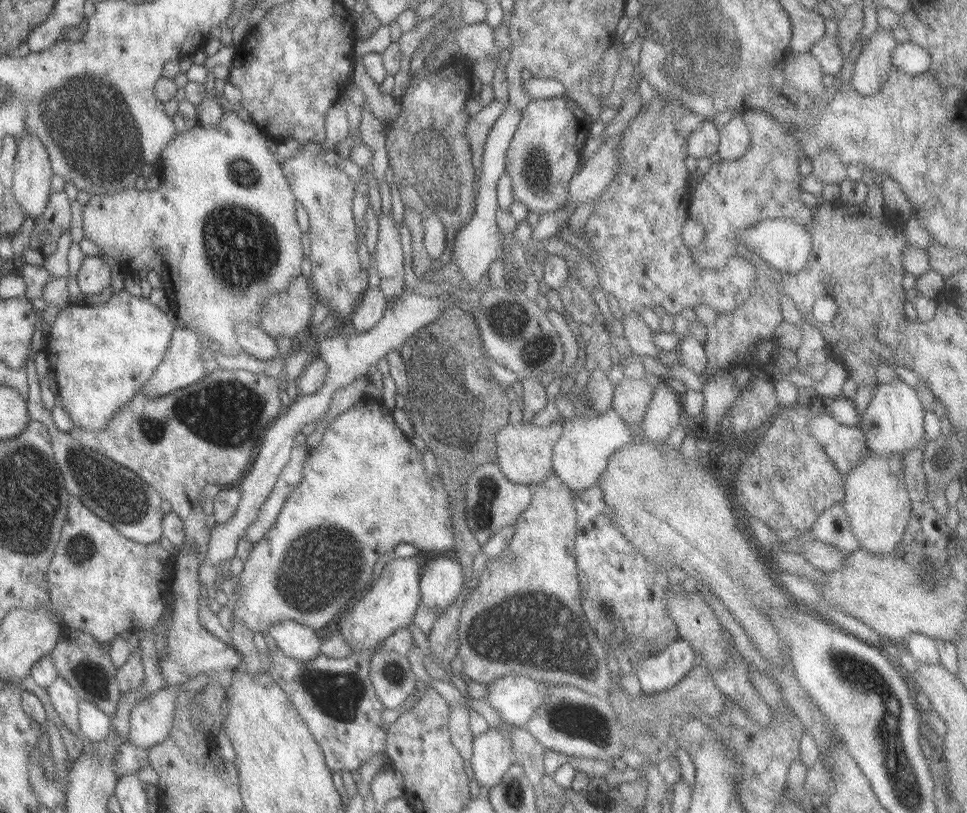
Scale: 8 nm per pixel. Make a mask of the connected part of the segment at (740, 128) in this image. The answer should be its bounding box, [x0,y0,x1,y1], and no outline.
[715,113,750,163]

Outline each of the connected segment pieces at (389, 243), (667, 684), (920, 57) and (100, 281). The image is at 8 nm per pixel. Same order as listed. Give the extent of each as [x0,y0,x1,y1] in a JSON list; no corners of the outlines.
[[374,212,403,300],[635,638,693,693],[891,40,929,76],[76,256,109,295]]

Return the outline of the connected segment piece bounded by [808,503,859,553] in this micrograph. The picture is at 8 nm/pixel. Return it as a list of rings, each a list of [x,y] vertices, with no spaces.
[[[835,503],[825,508],[816,517],[808,535],[813,540],[833,546],[833,548],[842,553],[849,553],[859,549],[859,544],[857,544],[857,540],[853,538],[853,534],[849,529],[842,504]]]

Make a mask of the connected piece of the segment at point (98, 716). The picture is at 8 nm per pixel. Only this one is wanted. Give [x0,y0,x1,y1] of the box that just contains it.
[78,699,110,743]

